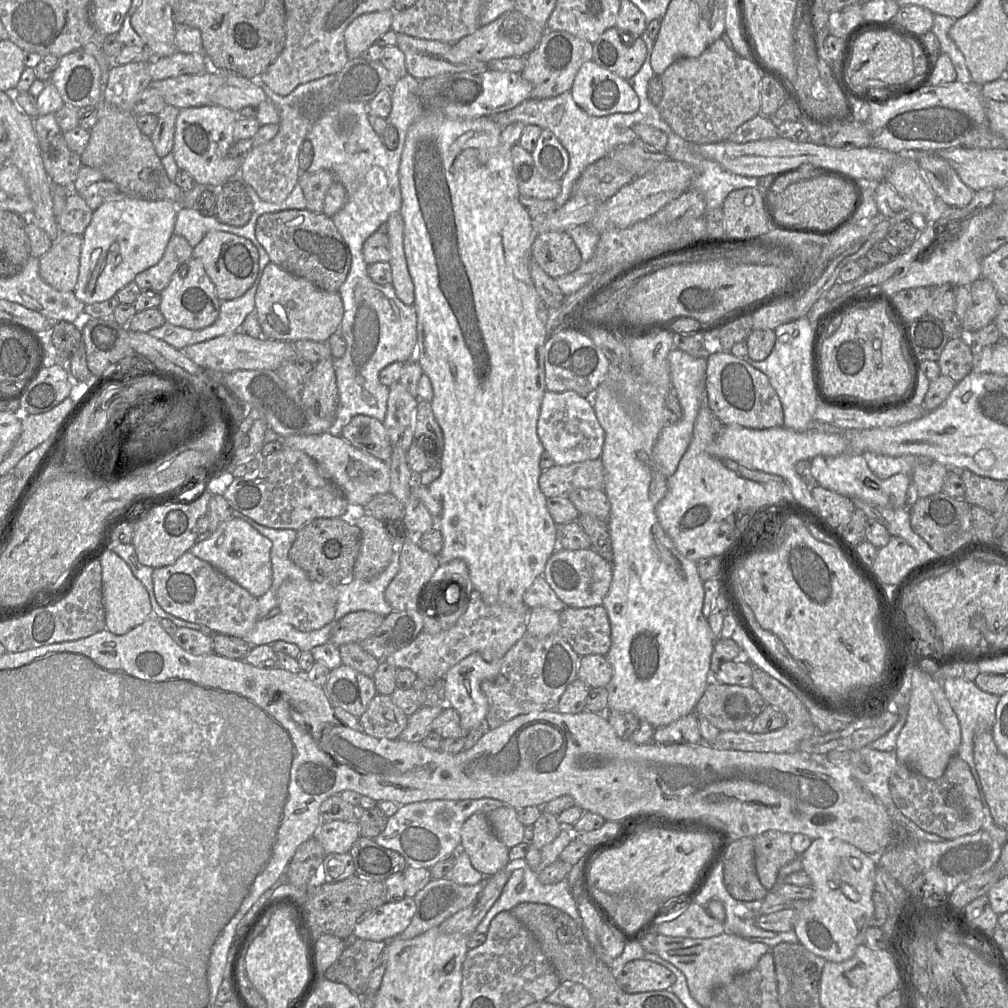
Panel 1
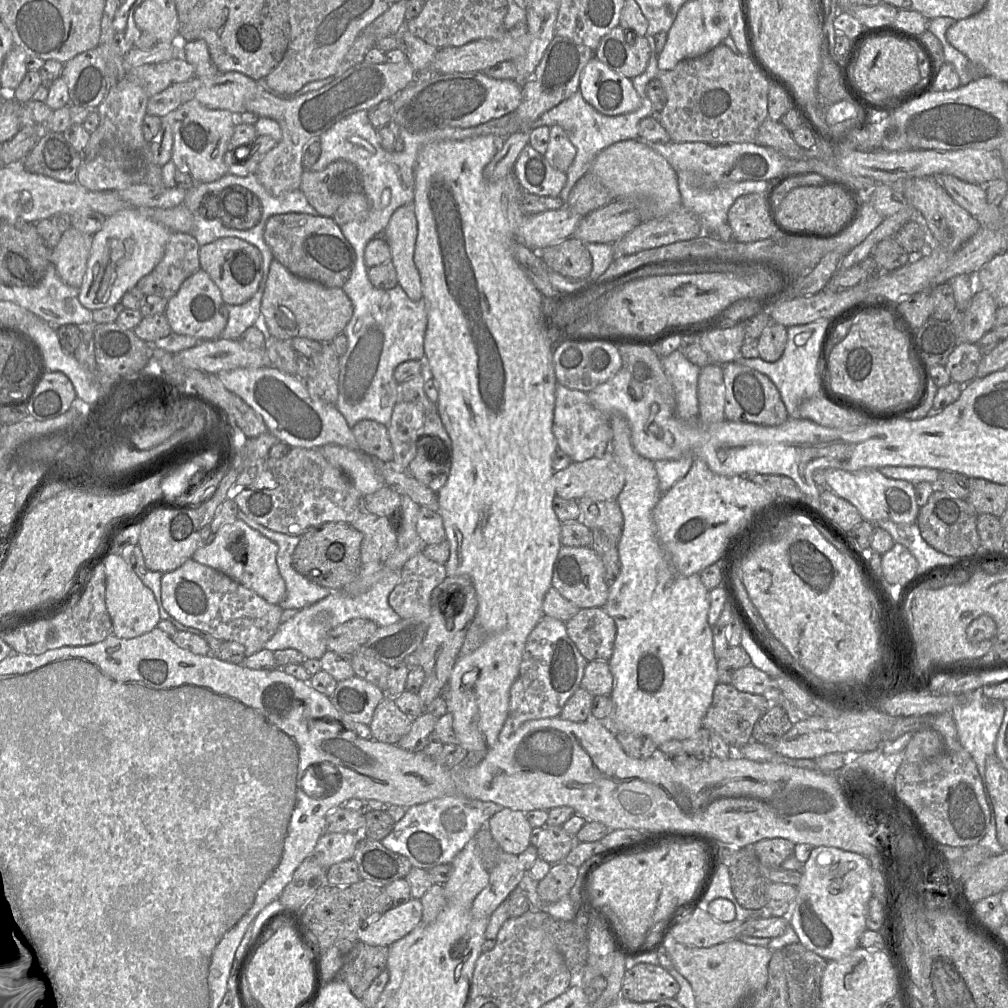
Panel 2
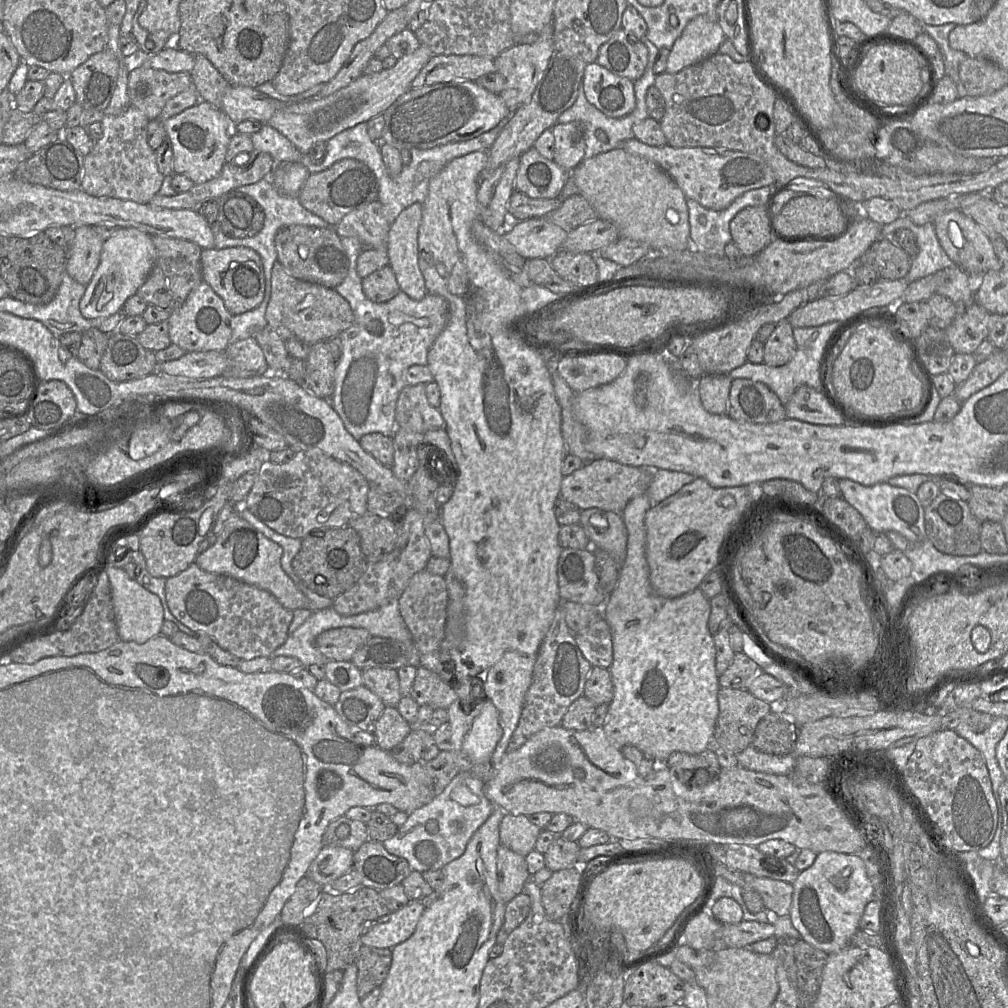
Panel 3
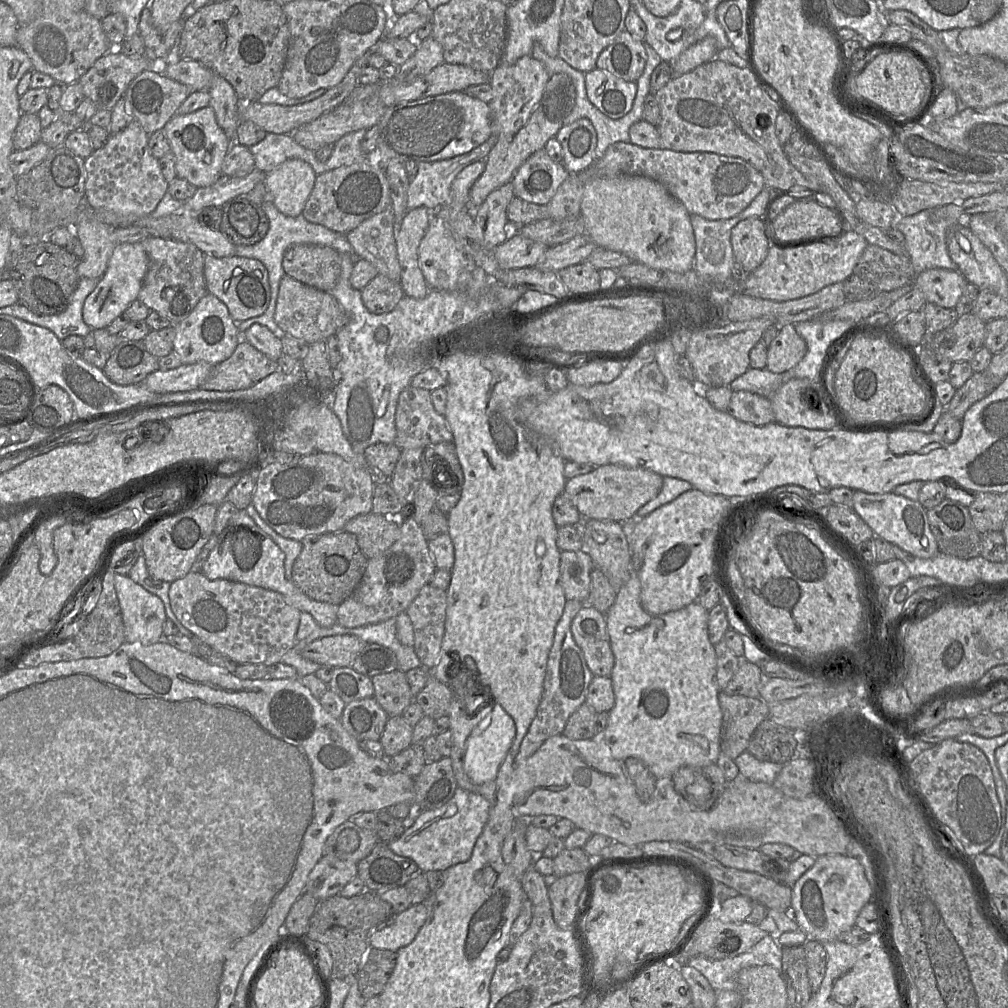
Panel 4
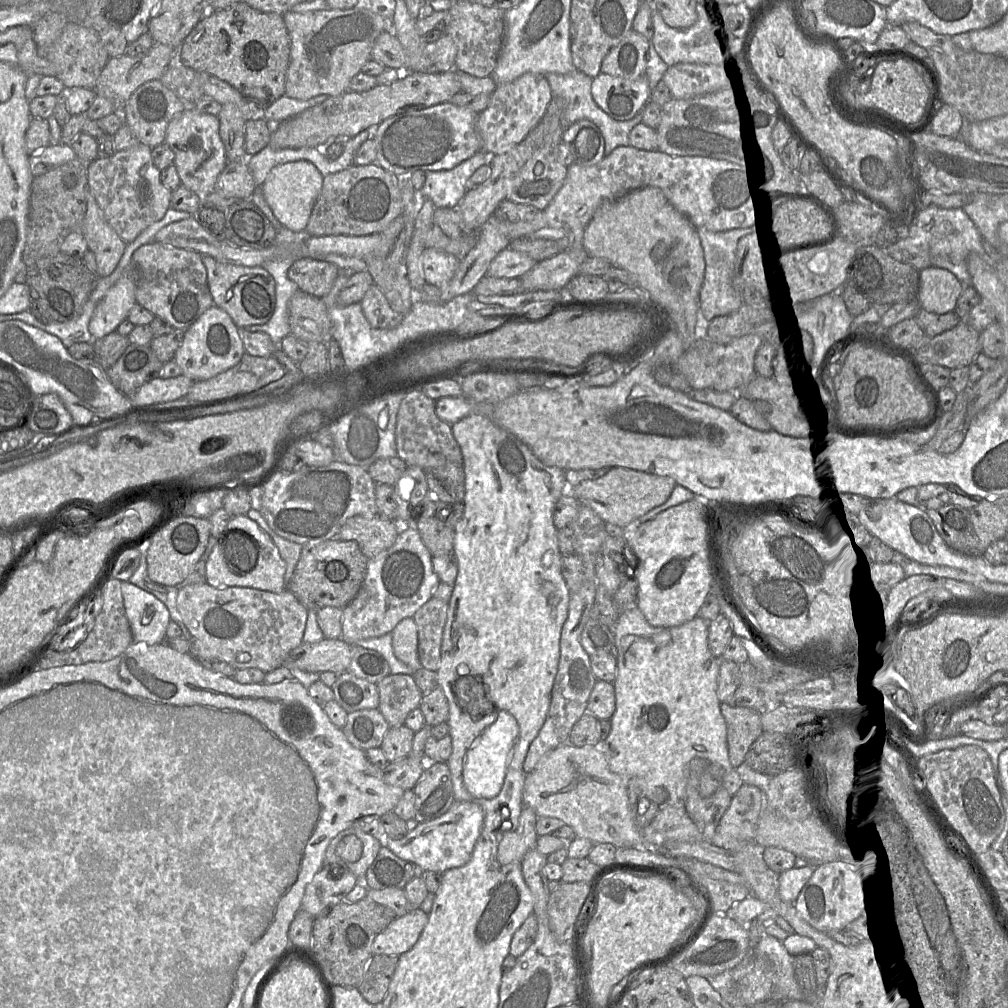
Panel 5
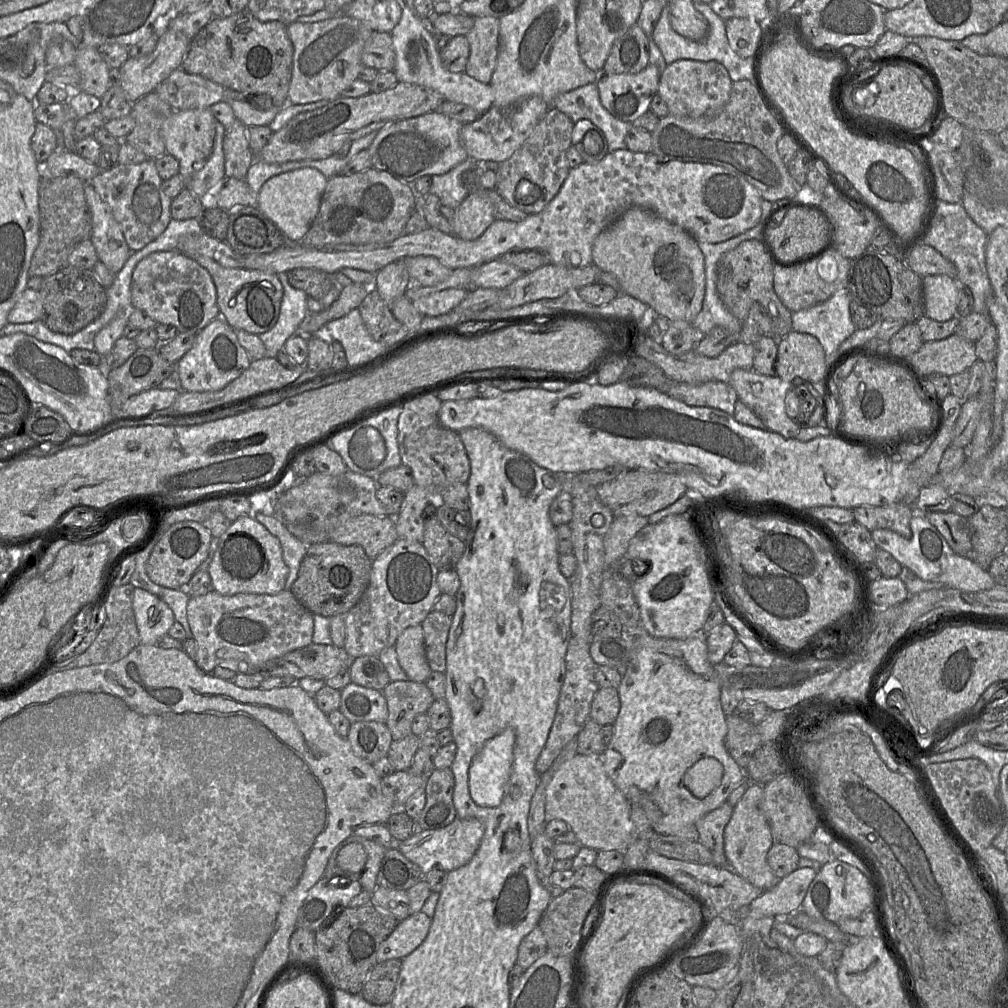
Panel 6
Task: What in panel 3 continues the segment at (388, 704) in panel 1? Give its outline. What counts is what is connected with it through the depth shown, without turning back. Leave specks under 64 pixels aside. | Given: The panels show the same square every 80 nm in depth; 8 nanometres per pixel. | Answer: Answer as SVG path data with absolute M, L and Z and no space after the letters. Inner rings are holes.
M386 706L375 723L373 735L378 747L391 752L410 733L411 725L396 707Z

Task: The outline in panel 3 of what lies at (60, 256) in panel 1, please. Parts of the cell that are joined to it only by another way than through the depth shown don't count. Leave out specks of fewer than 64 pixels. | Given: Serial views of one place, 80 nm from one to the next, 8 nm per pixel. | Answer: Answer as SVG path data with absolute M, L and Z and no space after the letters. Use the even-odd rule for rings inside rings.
M78 225L67 251L66 272L80 284L91 281L99 263L103 240L92 226Z

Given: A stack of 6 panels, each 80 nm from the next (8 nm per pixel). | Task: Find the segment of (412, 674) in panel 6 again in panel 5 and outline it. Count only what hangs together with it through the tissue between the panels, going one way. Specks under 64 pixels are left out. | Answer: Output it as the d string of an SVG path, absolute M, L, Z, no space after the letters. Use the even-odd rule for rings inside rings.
M402 619L391 633L395 656L414 671L422 668L418 655L418 629L414 619Z

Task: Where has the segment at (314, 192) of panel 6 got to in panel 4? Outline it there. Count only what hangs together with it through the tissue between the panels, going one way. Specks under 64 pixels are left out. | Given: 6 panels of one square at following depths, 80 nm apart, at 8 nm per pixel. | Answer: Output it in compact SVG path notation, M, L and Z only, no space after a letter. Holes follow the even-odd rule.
M290 159L276 166L265 178L268 198L284 215L297 217L314 188L317 174L307 162Z

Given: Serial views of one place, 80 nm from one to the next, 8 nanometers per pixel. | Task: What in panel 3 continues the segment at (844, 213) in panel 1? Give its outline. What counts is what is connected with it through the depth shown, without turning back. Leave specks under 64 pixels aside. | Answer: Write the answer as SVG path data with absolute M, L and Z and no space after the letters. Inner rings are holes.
M802 195L790 199L774 218L776 232L791 238L811 234L836 234L844 224L836 203L825 197Z

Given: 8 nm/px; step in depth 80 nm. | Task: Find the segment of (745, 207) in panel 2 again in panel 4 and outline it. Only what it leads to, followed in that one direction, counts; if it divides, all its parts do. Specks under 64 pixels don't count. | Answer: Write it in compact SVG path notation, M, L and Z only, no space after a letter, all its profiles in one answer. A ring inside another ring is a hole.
M760 217L739 221L731 231L731 243L735 262L748 274L762 264L770 247Z

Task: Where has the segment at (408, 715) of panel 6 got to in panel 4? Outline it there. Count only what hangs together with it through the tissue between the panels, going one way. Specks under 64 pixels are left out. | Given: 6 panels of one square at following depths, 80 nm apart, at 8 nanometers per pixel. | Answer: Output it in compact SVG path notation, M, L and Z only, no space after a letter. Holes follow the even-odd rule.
M400 670L375 675L371 680L374 686L374 698L389 717L401 716L415 700L406 674Z

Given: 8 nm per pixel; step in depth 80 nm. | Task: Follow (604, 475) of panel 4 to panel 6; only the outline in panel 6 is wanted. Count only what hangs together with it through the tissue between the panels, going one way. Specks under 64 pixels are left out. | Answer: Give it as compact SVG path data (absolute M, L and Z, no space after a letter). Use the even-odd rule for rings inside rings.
M627 470L597 487L600 500L612 510L614 517L628 514L648 517L673 504L687 490L688 487L674 474L644 470Z

